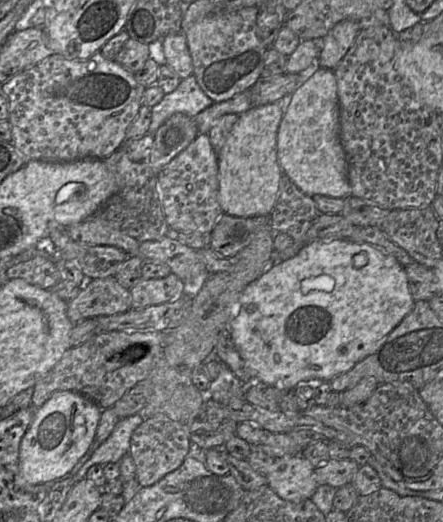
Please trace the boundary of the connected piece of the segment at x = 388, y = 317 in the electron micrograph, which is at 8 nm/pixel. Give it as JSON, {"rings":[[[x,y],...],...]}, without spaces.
{"rings":[[[349,239],[314,240],[303,245],[293,258],[270,269],[260,278],[250,283],[239,299],[239,312],[230,322],[233,341],[239,349],[249,375],[255,382],[260,382],[278,390],[294,389],[301,382],[331,381],[333,378],[351,370],[358,362],[374,352],[374,348],[409,314],[415,304],[404,267],[392,256],[373,245],[353,242]]]}

